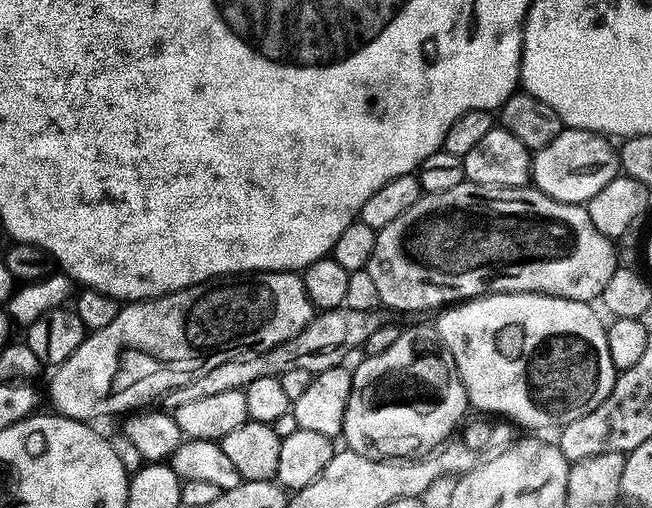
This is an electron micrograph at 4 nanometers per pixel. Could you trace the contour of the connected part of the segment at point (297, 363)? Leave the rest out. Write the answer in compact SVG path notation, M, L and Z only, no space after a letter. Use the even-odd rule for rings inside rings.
M346 307L321 311L313 315L312 321L294 338L265 352L253 352L247 358L234 358L231 362L222 362L222 366L214 366L210 374L202 374L202 378L174 389L163 397L163 407L175 410L182 406L182 402L190 402L194 398L210 398L214 394L222 394L225 390L242 390L257 378L279 377L288 370L306 370L315 374L343 365L344 356L350 355L355 348L356 351L363 349L366 338L370 338L370 334L374 334L374 330L382 326L380 315L379 311L350 310Z

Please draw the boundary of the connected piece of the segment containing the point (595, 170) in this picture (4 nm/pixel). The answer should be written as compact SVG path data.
M565 127L558 138L554 138L554 142L550 142L545 148L535 149L531 157L530 180L540 191L558 202L587 205L588 200L594 198L594 194L598 194L598 190L602 190L602 186L606 186L606 182L613 180L620 171L620 154L617 145L609 137L585 128Z

